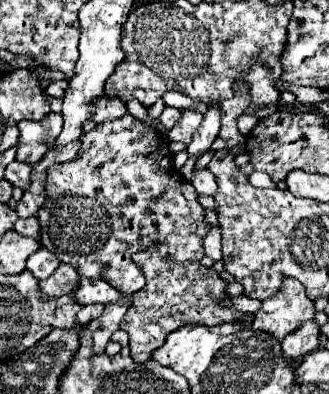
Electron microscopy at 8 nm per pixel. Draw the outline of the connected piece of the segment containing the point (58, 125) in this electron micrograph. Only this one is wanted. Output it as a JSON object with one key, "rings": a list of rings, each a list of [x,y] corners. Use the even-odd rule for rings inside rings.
{"rings":[[[49,113],[41,121],[23,119],[19,123],[21,137],[17,143],[17,161],[25,161],[29,165],[41,161],[41,157],[49,151],[49,145],[53,145],[61,129],[63,129],[61,113]]]}

